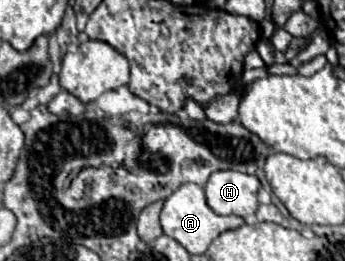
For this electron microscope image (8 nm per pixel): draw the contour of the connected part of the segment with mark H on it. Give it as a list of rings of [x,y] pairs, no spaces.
[[[235,170],[213,172],[205,186],[207,204],[215,214],[233,214],[241,218],[255,214],[257,190],[259,180],[255,176]]]

